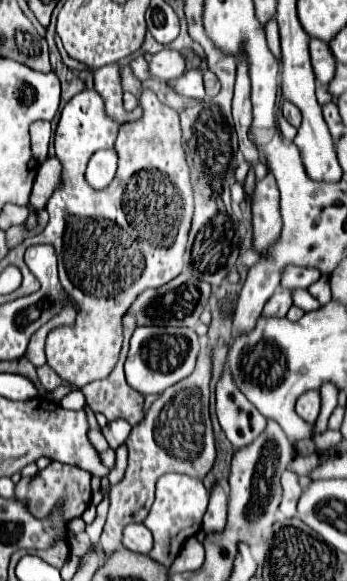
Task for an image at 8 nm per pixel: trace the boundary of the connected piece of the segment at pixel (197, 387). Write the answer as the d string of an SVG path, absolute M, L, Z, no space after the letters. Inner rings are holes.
M204 349L198 357L194 373L182 379L178 385L166 389L160 399L152 403L142 425L134 427L126 439L128 447L128 469L124 479L110 491L110 511L100 537L100 547L104 551L104 561L120 549L120 537L126 525L144 523L148 511L154 503L154 485L164 473L186 473L190 477L202 479L214 463L214 433L208 415L208 397L210 397L210 353ZM170 431L170 441L168 441ZM170 447L170 449L168 449Z

